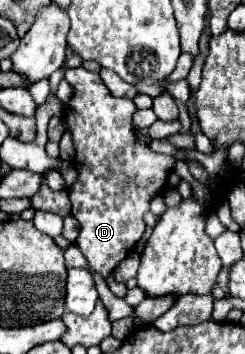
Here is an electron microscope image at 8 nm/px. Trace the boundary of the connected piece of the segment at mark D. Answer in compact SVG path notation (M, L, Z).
M79 66L67 69L65 80L73 86L73 94L69 102L65 102L63 106L63 118L65 118L63 124L65 130L71 132L75 146L73 166L77 170L77 180L69 188L69 200L71 200L71 214L77 218L81 228L77 246L95 272L99 272L101 276L109 276L143 236L145 232L143 216L149 212L149 202L163 192L167 176L175 166L175 158L157 154L147 144L137 140L137 132L133 130L133 112L137 110L137 106L129 98L115 98L107 90L99 74Z

